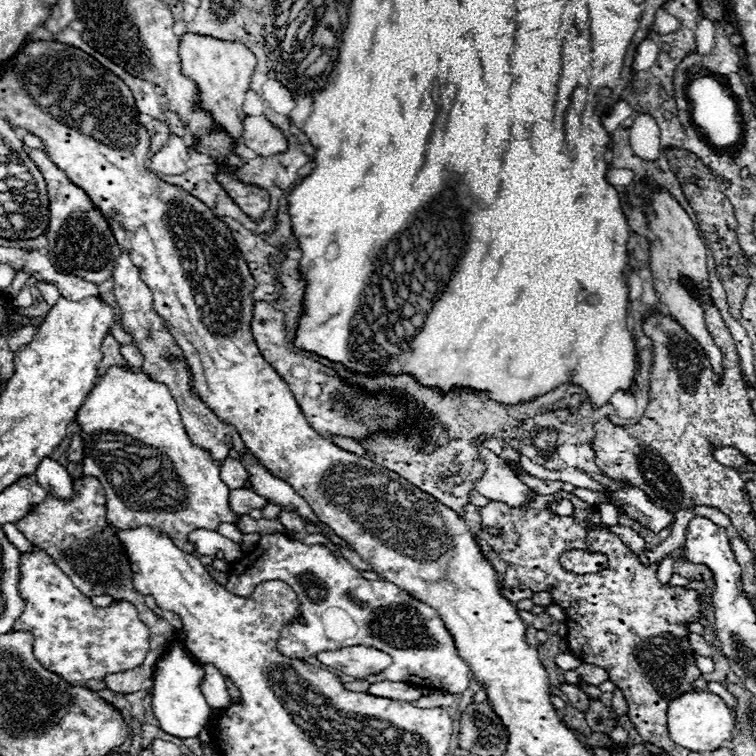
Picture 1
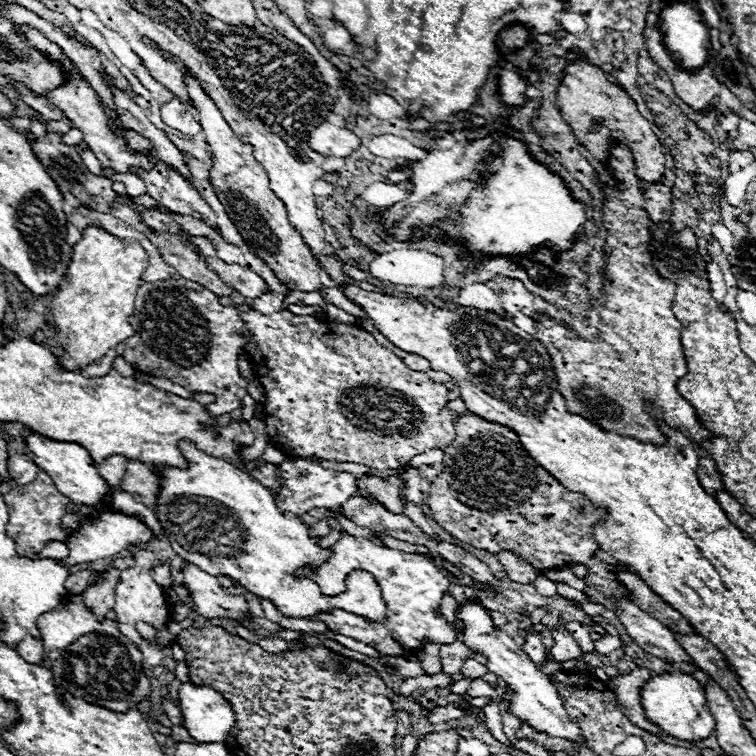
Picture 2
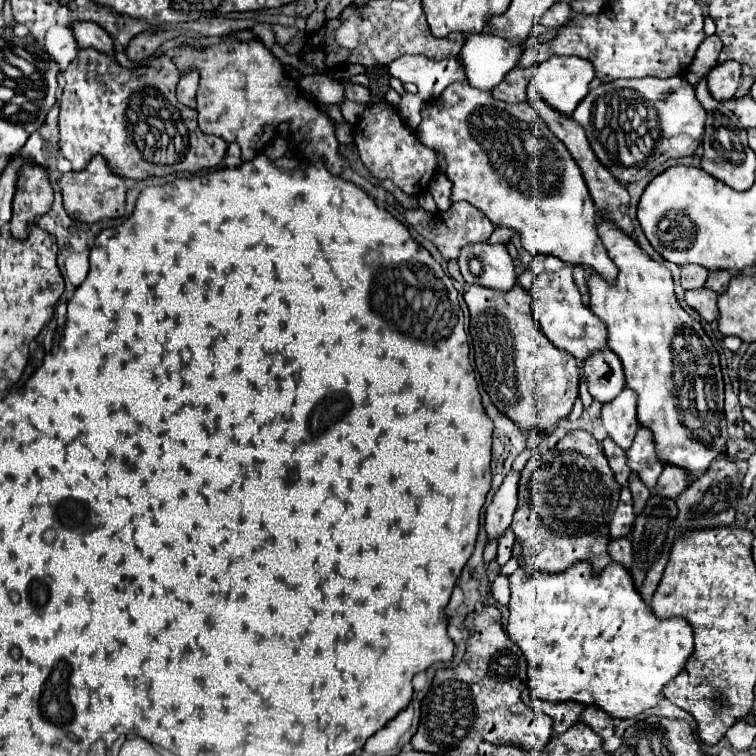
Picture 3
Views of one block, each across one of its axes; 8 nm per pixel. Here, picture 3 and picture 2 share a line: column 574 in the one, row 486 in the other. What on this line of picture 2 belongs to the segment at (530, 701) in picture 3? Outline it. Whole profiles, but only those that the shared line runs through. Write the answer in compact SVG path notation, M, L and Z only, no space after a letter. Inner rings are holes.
M700 458L700 464L698 464L698 480L702 484L702 488L708 492L708 494L714 494L716 490L722 488L722 480L720 480L720 474L716 472L716 466L710 458Z

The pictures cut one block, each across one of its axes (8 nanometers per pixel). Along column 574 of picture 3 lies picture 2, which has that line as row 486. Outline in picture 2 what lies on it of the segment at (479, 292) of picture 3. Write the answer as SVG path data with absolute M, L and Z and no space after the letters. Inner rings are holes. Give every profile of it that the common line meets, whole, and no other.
M362 476L358 480L358 492L362 496L372 496L376 502L384 504L390 512L402 512L402 486L398 476Z

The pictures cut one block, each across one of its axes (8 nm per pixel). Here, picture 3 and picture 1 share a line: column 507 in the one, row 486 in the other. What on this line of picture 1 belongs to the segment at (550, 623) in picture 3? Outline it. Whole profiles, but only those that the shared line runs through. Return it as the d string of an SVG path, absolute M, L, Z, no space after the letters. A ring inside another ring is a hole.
M626 484L626 488L622 492L612 494L612 504L624 506L628 516L636 518L640 524L652 528L654 532L660 532L664 526L674 522L672 512L654 506L640 488L632 488L630 484Z

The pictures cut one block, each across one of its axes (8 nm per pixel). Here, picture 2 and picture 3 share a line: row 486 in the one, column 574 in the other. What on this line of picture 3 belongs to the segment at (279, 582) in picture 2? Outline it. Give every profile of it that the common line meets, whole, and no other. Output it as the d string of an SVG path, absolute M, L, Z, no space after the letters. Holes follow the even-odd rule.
M466 82L450 84L442 96L424 102L418 140L446 156L446 176L454 184L452 202L466 200L484 212L494 226L516 230L522 236L522 246L532 256L556 256L566 264L586 266L600 274L608 284L614 284L618 268L610 260L598 236L598 214L582 172L566 146L548 130L546 122L538 116L528 100L506 104L494 100L490 92L476 90Z

